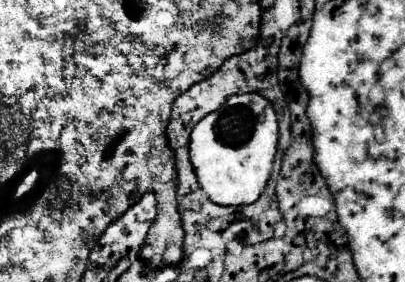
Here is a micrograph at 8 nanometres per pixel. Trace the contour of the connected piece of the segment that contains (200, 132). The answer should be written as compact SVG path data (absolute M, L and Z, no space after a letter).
M258 92L234 94L220 112L204 116L190 134L190 162L202 190L222 206L252 204L262 194L278 144L278 118L272 104Z

